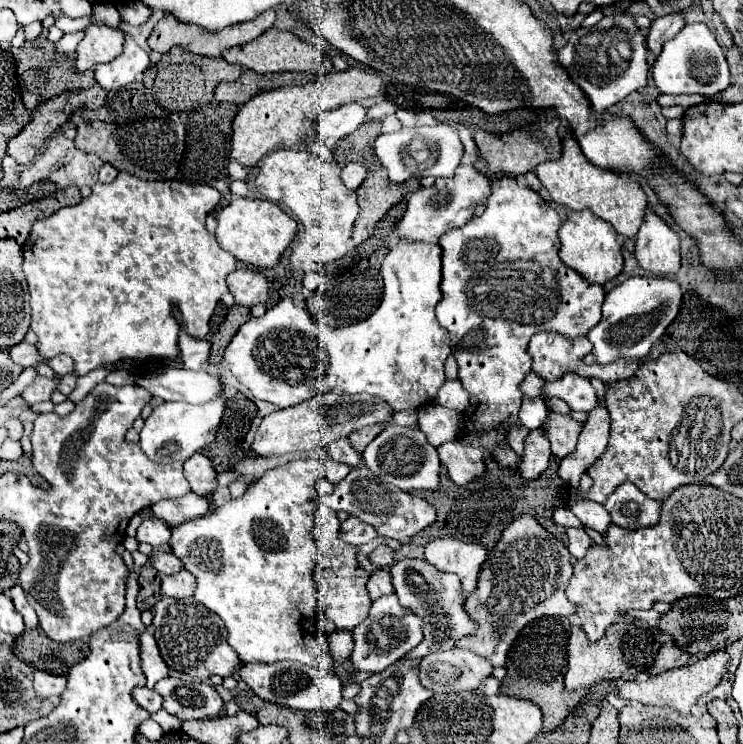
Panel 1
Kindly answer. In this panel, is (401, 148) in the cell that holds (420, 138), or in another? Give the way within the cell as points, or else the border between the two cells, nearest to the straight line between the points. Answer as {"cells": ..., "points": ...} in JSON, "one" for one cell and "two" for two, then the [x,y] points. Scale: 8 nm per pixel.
{"cells":"one","points":[[408,149]]}

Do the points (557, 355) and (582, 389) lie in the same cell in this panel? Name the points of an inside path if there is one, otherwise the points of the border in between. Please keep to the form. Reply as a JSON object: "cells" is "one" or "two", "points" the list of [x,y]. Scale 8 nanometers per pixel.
{"cells":"two","points":[[547,383],[552,383],[553,381],[558,380],[558,378],[561,378],[564,374],[566,374],[566,372],[572,371],[581,374],[586,374]]}

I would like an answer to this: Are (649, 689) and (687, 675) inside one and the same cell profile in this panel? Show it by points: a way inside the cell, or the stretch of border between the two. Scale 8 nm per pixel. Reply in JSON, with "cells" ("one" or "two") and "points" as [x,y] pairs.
{"cells":"one","points":[[674,677]]}

